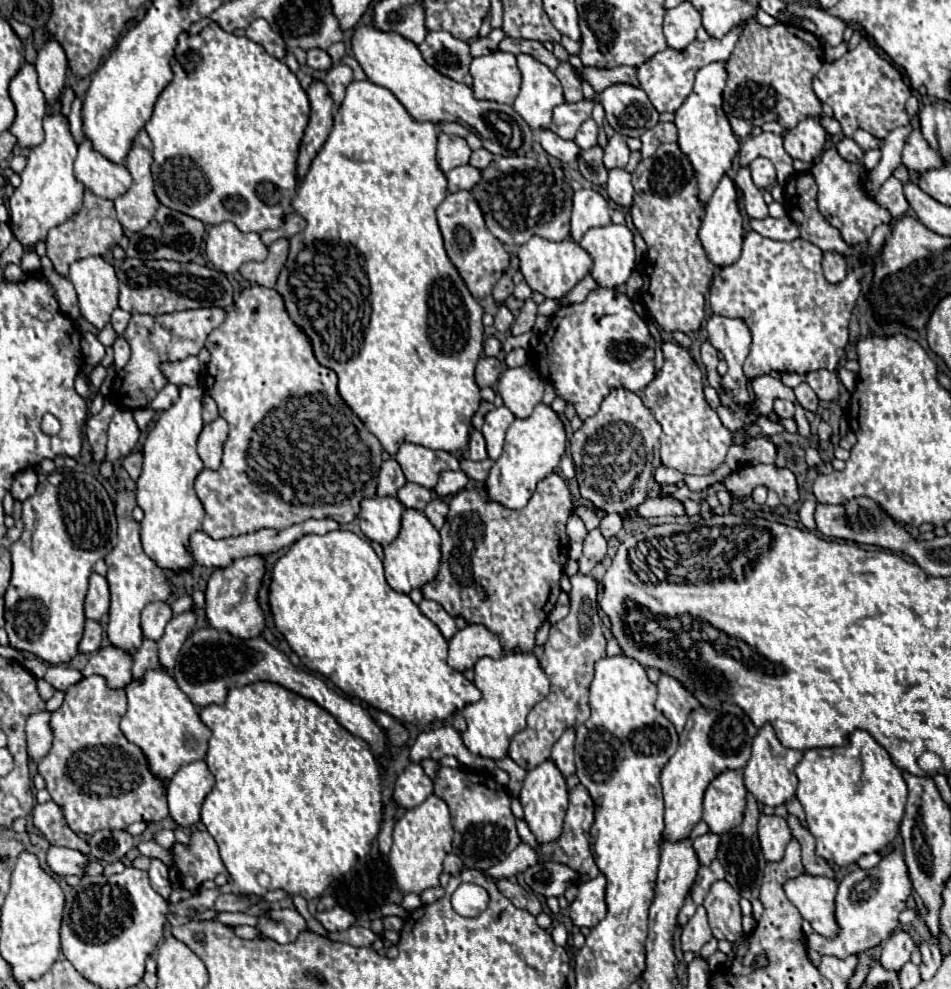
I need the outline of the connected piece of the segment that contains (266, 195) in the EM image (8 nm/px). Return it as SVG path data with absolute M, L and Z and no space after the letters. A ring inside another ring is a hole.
M210 22L196 38L190 34L182 34L178 38L178 48L176 54L172 58L172 72L174 72L174 80L162 90L162 94L158 96L158 102L154 106L154 114L146 124L146 132L152 140L152 174L154 174L154 188L156 188L156 196L158 200L178 212L184 212L192 218L202 220L206 226L214 226L214 224L222 224L226 220L234 222L242 232L262 232L268 228L276 228L284 224L284 218L288 216L288 208L290 202L296 194L296 186L298 186L298 174L296 174L296 160L298 160L298 146L302 142L304 130L308 126L308 118L310 118L310 102L306 96L306 90L300 86L296 74L286 66L286 62L270 56L260 44L248 40L246 36L234 36L224 32L218 24Z

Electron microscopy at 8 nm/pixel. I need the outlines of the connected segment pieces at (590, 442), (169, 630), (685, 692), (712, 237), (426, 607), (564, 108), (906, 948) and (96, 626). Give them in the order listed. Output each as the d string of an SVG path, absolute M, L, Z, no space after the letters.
M612 388L598 414L586 418L582 428L574 432L570 452L582 498L606 512L624 514L624 510L642 504L654 488L654 472L660 466L660 424L636 392Z
M188 610L188 612L182 612L178 616L174 616L168 626L166 626L166 632L164 636L158 640L158 656L160 656L160 664L170 670L176 662L176 656L182 648L182 644L186 642L186 638L190 636L190 632L194 630L196 626L196 612L194 610Z
M666 672L660 674L656 708L676 726L678 732L682 732L688 714L698 706L700 706L700 702L680 680L676 680L674 676L670 676Z
M722 176L720 184L716 186L716 190L710 198L710 202L706 204L700 234L698 234L712 264L728 266L728 264L734 264L740 258L742 238L744 238L742 222L744 220L742 220L742 214L740 214L740 208L738 208L738 186L734 184L734 180L730 176Z
M424 598L418 606L420 606L420 612L422 612L426 618L430 618L430 620L440 628L440 632L444 634L446 640L450 640L450 638L454 636L454 632L458 630L458 628L456 628L456 622L454 622L454 618L452 618L438 602Z
M586 100L578 102L578 104L564 102L564 104L556 106L550 130L554 134L558 134L560 138L564 138L564 140L574 140L574 136L576 136L578 128L582 126L582 122L590 118L592 106L594 104L588 104Z
M908 930L894 932L886 940L886 944L882 948L882 956L880 956L882 966L888 968L888 970L896 970L898 972L910 960L912 948L914 948L914 938L910 936Z
M86 620L86 630L84 630L84 638L78 646L80 652L96 652L100 648L100 642L102 642L102 626L100 622L96 620Z

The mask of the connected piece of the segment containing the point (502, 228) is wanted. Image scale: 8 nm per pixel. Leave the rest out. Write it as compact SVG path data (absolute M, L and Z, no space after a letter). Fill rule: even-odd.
M494 156L492 164L482 170L482 180L472 190L474 198L478 200L488 230L508 246L520 246L530 240L530 236L542 236L554 242L562 242L570 238L570 210L572 202L566 198L562 186L556 184L552 168L546 160L538 160L536 156Z

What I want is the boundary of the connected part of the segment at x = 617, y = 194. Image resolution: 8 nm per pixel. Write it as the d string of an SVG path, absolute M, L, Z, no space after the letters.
M624 168L610 170L606 192L608 192L608 196L610 196L610 198L612 198L616 204L630 208L630 204L632 204L632 198L634 198L632 174L630 174L628 170L624 170Z

